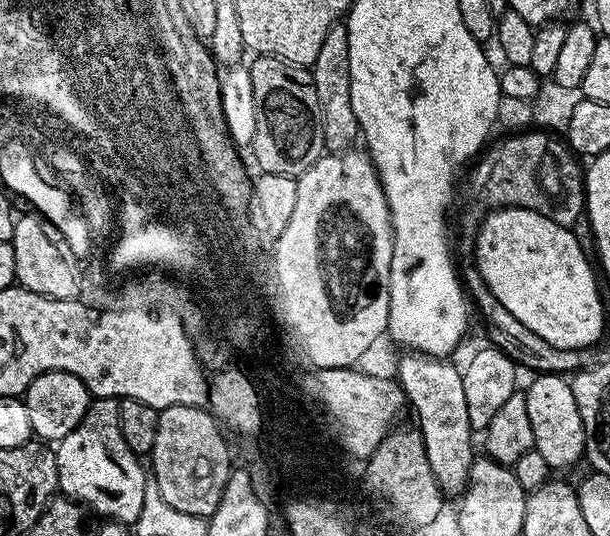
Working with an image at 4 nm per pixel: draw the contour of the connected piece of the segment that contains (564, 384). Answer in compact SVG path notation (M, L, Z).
M545 373L534 378L528 389L525 389L527 401L527 415L533 427L535 440L534 452L541 454L545 463L551 465L552 470L559 471L584 456L583 424L581 411L577 411L577 403L573 399L570 384L562 376Z

